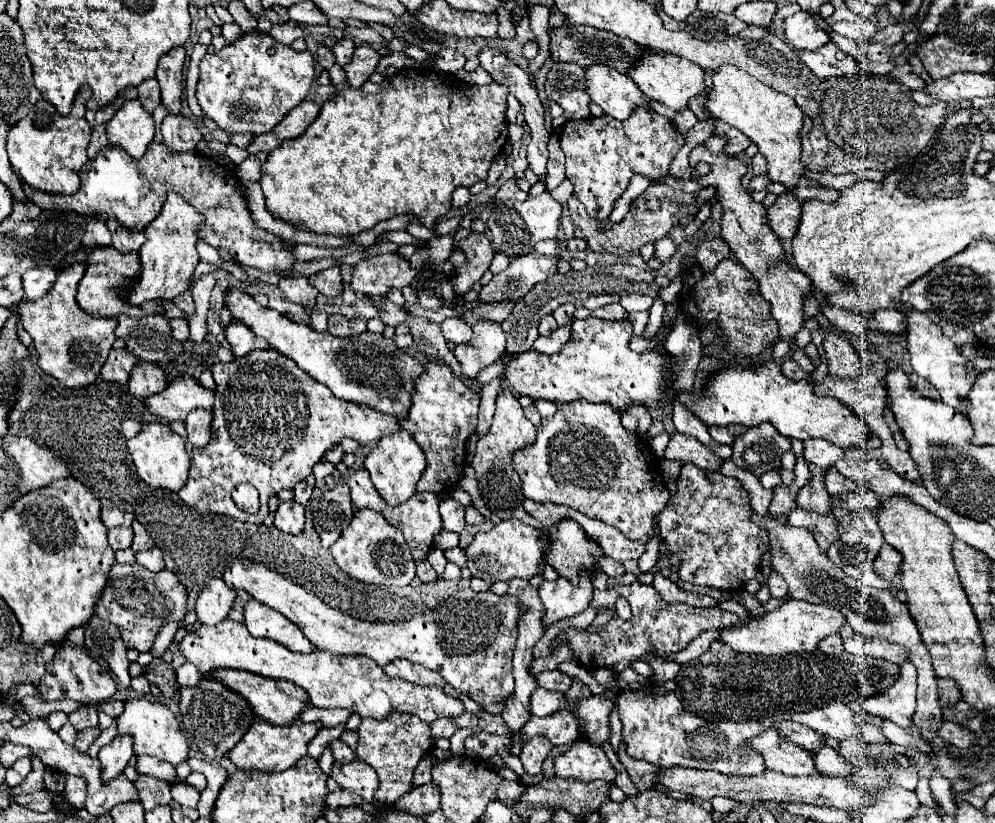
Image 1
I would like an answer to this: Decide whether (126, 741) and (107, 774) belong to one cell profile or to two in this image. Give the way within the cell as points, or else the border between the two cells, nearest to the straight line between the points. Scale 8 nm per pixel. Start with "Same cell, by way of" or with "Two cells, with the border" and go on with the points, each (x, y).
Same cell, by way of (124, 745), (117, 753)

